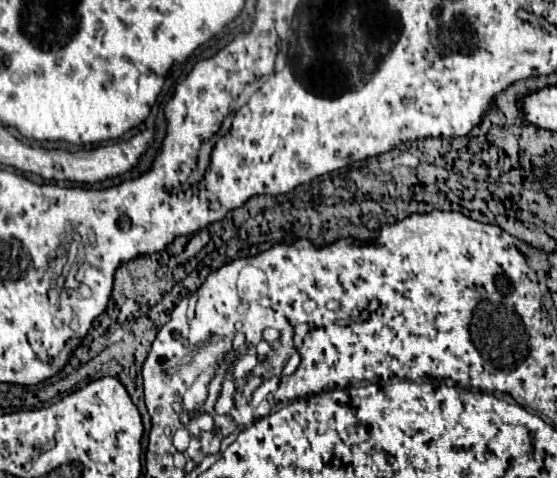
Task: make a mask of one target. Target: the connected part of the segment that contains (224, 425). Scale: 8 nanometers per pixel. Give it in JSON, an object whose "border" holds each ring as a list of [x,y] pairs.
{"border":[[[215,415],[214,416],[215,427],[218,431],[222,432],[224,436],[231,434],[237,429],[232,418],[229,415]]]}

